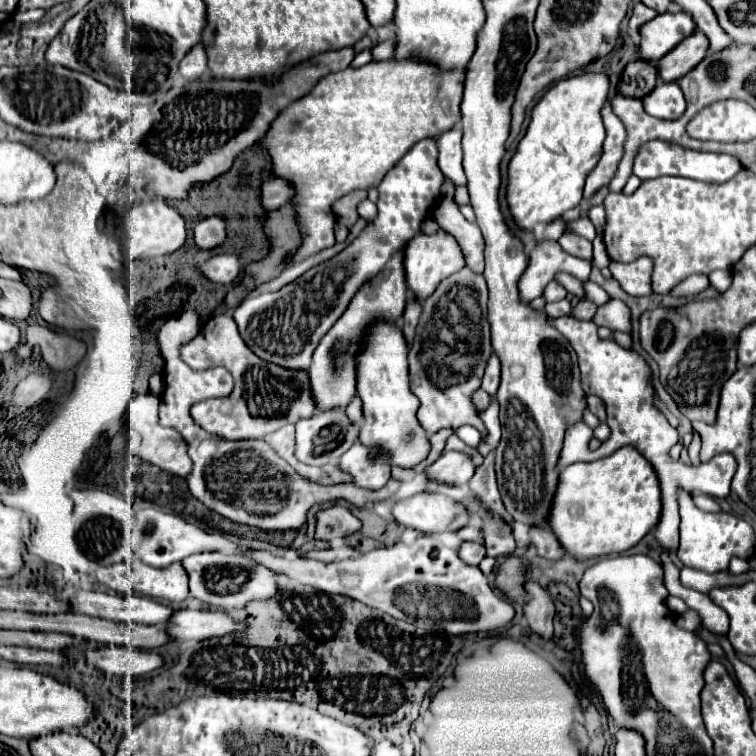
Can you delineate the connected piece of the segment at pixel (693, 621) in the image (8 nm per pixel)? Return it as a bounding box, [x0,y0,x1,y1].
[678,610,702,632]

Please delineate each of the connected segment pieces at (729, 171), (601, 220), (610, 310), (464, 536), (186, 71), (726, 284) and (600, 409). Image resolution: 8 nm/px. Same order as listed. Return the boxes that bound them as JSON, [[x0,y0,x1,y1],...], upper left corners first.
[[634,140,744,184],[588,206,606,234],[594,300,630,332],[456,522,482,542],[180,44,208,80],[708,270,732,292],[588,396,606,422]]

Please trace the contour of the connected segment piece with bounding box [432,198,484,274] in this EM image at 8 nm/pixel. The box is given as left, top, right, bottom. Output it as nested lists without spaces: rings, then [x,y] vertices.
[[[444,198],[432,212],[432,220],[458,242],[466,268],[482,274],[484,270],[484,239],[476,224],[470,224],[452,198]]]

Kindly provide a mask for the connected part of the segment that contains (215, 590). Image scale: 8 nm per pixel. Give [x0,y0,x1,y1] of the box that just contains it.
[182,554,278,608]

